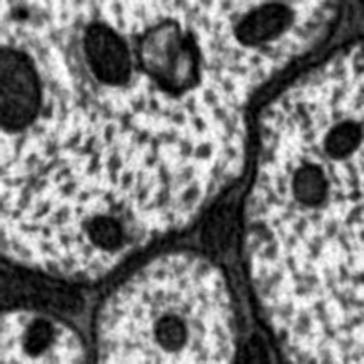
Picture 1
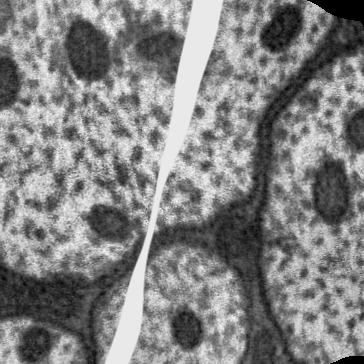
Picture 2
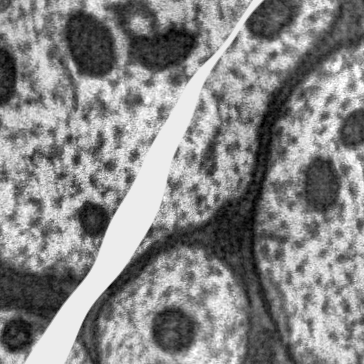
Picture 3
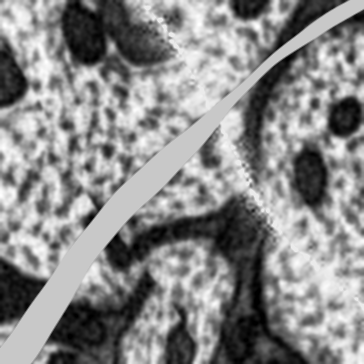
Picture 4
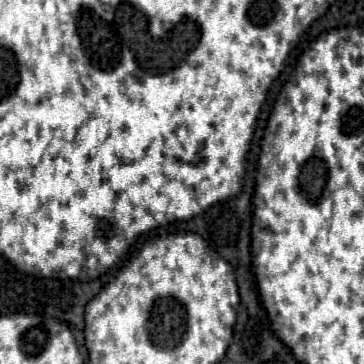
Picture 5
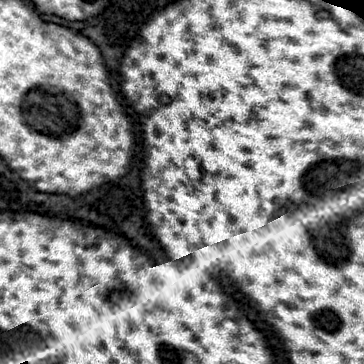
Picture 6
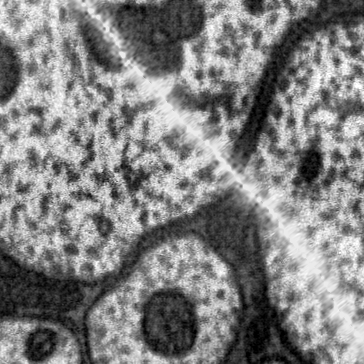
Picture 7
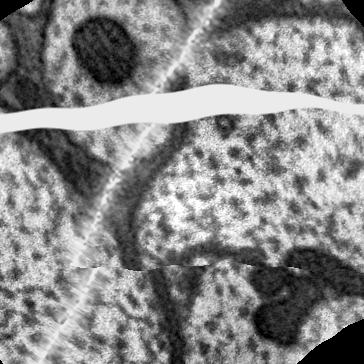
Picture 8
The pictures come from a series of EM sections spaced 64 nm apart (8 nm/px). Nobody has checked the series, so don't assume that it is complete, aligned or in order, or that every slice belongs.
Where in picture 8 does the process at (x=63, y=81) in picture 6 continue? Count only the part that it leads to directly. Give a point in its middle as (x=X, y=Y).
(x=108, y=25)

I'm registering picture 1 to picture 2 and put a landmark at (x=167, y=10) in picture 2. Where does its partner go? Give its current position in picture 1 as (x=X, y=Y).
(x=174, y=17)

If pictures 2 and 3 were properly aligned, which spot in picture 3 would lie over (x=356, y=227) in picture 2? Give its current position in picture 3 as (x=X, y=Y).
(x=348, y=216)

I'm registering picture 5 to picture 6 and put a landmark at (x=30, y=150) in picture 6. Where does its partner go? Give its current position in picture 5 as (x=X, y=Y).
(x=207, y=323)

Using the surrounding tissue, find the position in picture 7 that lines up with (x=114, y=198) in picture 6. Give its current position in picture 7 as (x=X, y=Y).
(x=225, y=236)

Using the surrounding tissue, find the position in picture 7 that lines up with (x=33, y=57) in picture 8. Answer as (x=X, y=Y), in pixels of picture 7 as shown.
(x=233, y=356)

